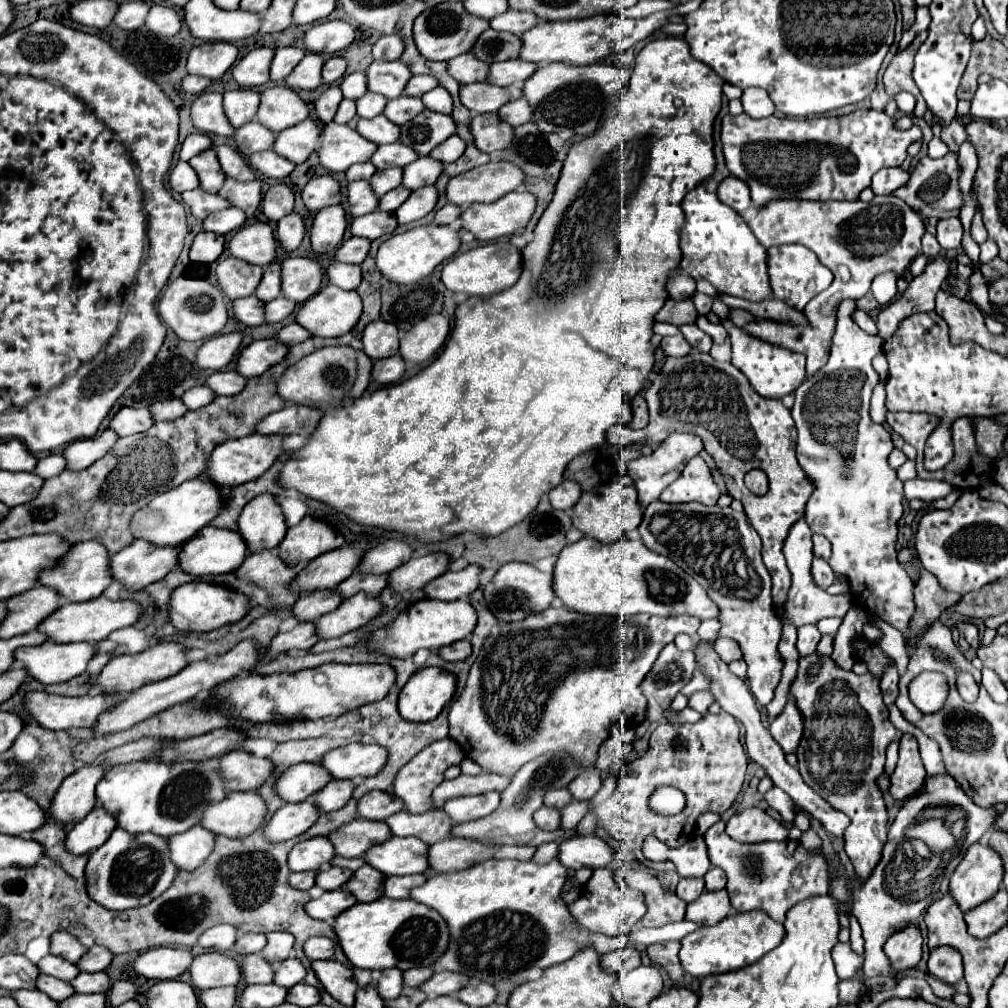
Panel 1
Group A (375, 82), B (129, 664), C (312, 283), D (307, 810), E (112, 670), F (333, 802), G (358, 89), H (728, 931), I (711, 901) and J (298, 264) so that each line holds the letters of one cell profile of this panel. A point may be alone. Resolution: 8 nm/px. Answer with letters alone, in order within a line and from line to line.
A
B E
C J
D
F
G
H
I

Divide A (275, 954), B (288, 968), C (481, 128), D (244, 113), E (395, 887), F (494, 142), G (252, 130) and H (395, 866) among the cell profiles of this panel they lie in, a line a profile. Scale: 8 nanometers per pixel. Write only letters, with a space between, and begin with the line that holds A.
A
B
C F
D
E
G
H

